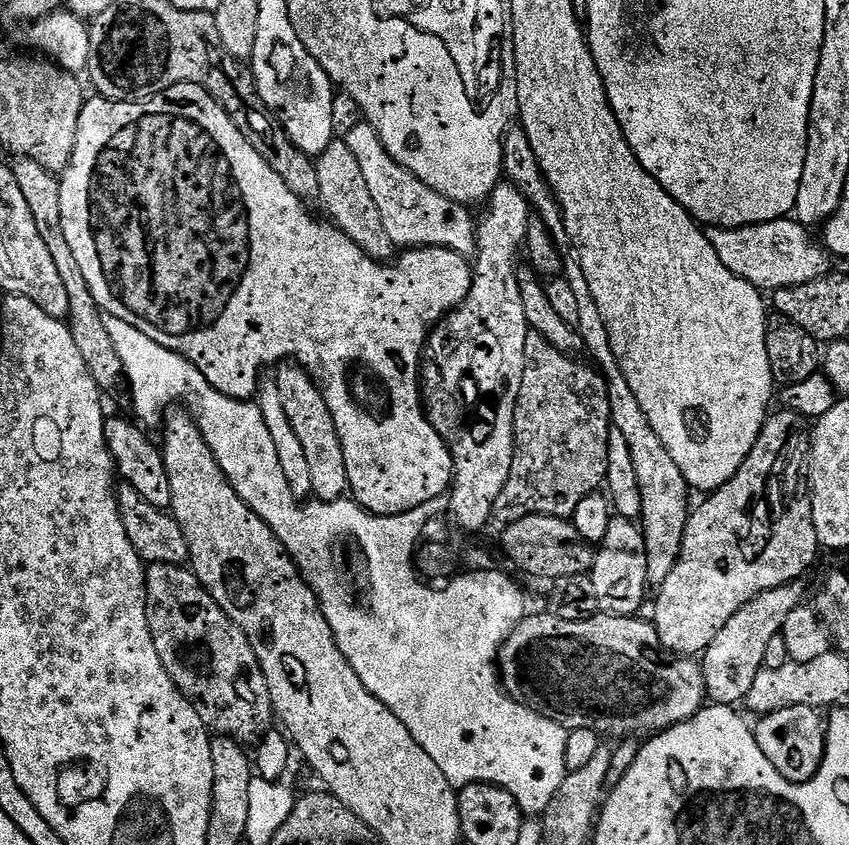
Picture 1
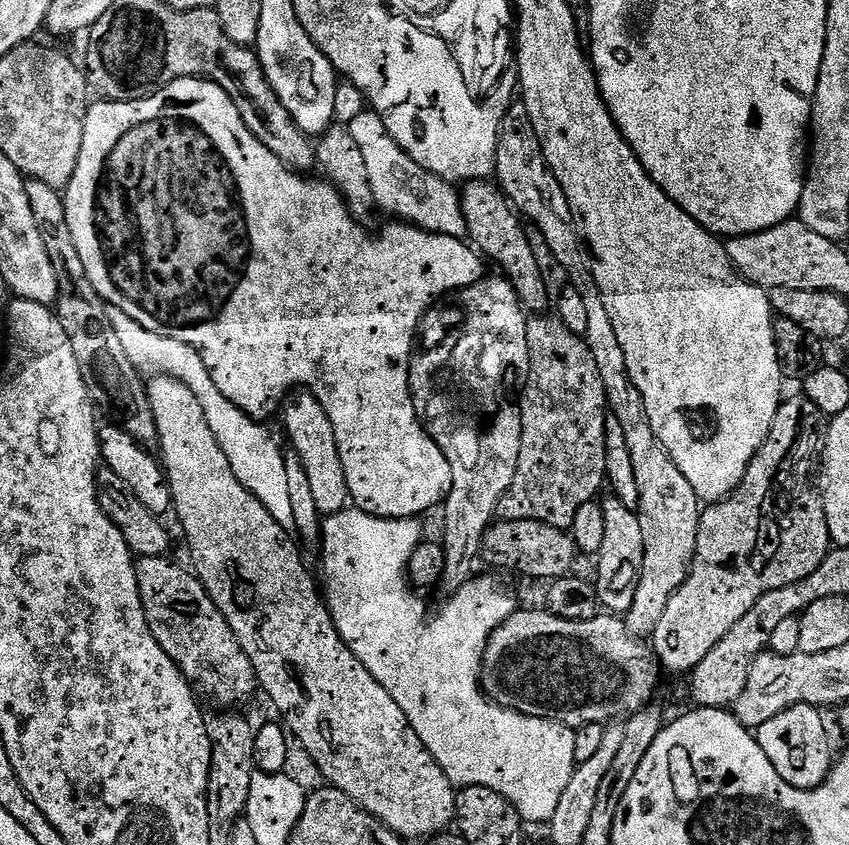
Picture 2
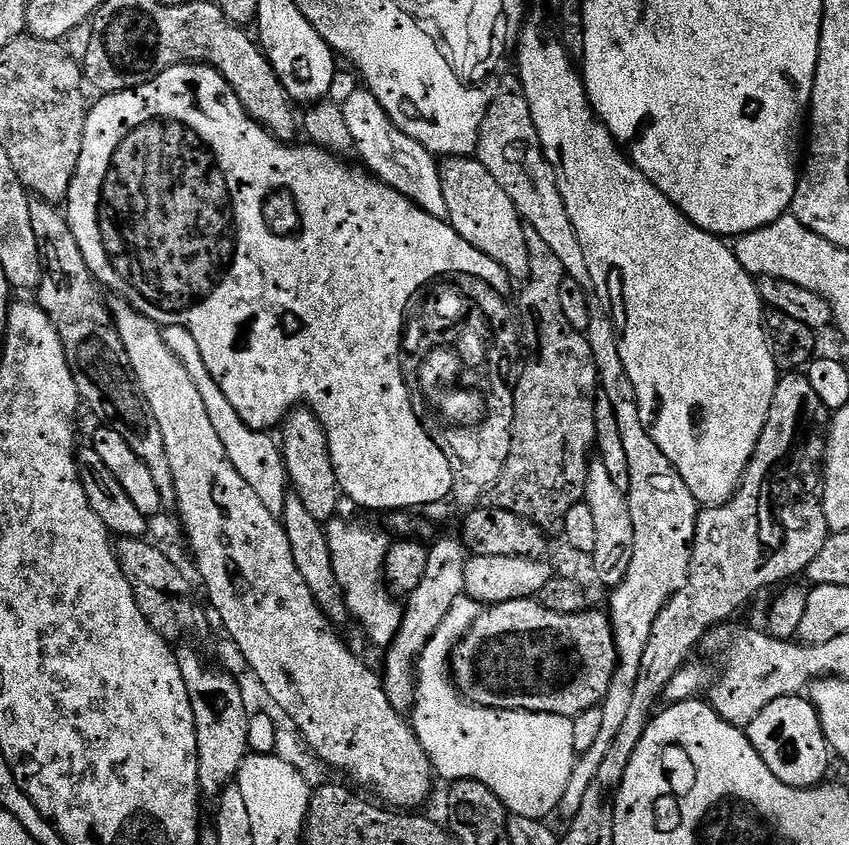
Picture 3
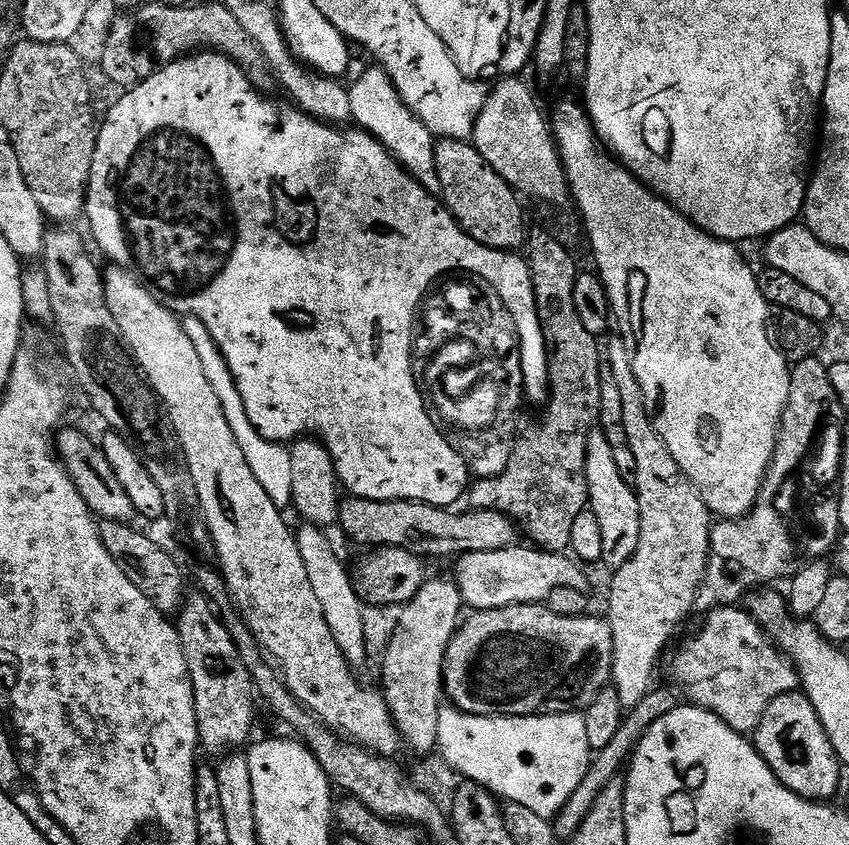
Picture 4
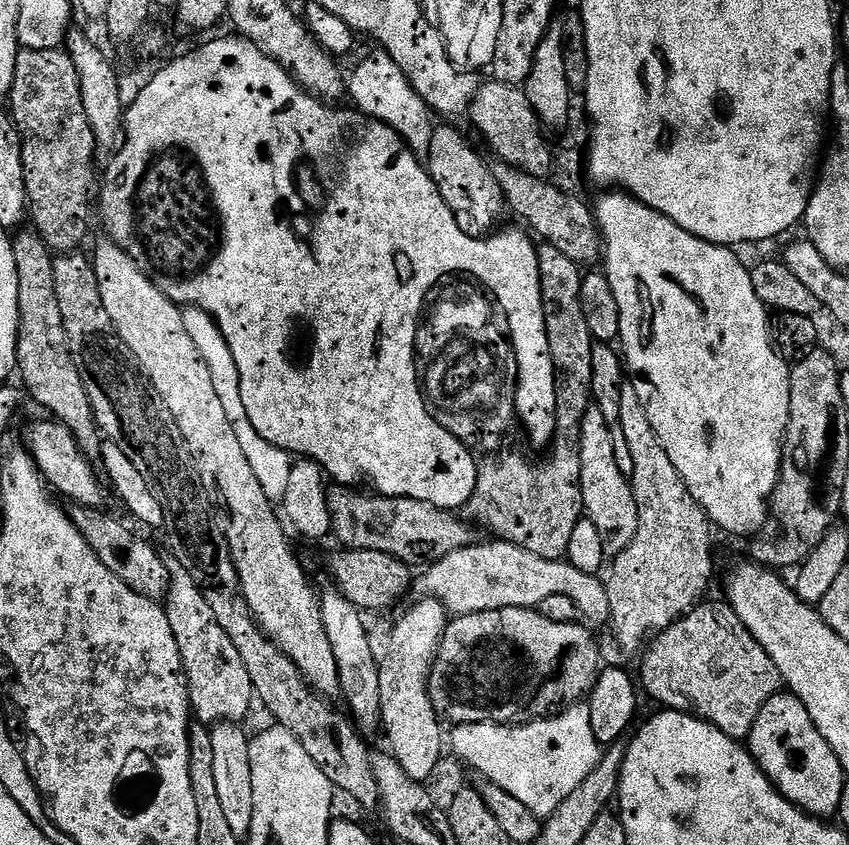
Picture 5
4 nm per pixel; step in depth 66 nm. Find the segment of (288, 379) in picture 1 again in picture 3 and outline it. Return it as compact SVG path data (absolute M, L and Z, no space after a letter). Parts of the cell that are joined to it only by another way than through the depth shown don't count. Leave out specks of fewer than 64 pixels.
M297 410L289 415L283 425L283 432L282 451L291 487L299 493L314 518L321 522L331 521L331 516L340 508L342 485L332 461L332 450L324 423L311 410Z

